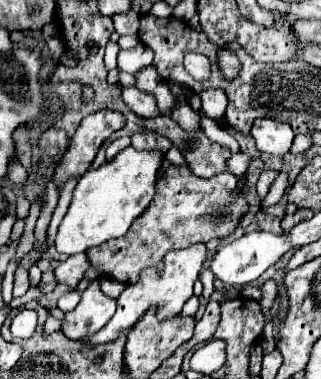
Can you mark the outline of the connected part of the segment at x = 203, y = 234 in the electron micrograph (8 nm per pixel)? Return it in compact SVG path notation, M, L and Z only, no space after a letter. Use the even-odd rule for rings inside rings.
M169 166L155 184L155 198L151 206L131 224L131 230L117 238L89 248L87 256L101 276L113 278L123 284L139 280L141 270L147 266L159 266L163 254L193 244L205 244L213 238L227 240L247 214L249 202L243 192L237 192L237 180L231 172L221 172L211 178L195 176L187 166ZM207 214L207 224L205 224Z

